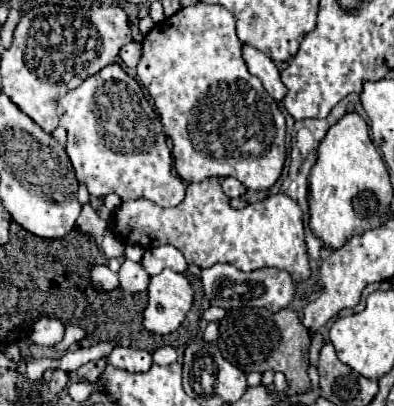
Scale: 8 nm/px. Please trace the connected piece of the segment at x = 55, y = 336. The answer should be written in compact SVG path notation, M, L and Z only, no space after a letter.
M41 317L35 325L33 325L33 331L29 335L29 339L35 343L35 345L57 345L61 339L65 337L65 327L59 319L53 319L53 317Z

